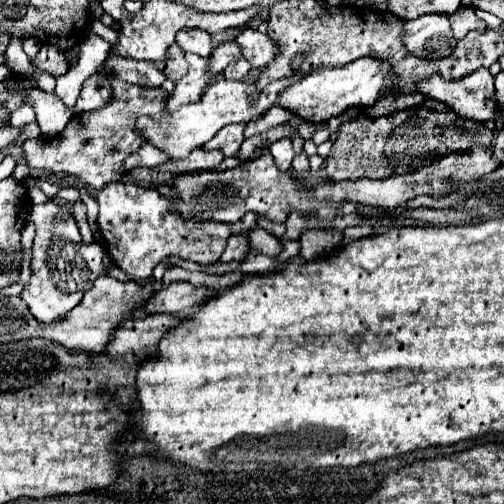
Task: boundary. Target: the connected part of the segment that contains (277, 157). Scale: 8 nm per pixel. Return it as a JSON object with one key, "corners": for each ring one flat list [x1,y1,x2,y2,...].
{"corners":[[288,137,272,143,270,153,272,153,272,157,274,157,274,161,276,161,276,167,278,167,280,171,290,171,292,159,294,159,294,151,292,151,292,141,290,141]]}

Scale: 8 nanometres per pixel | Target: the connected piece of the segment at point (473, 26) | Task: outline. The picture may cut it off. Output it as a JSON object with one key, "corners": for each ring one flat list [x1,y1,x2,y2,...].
{"corners":[[460,5,458,11,454,15,448,17,450,19,450,27,454,31,454,37,456,39,462,39,468,31,484,31,484,21,480,21,474,13,474,7,466,7,466,5]]}

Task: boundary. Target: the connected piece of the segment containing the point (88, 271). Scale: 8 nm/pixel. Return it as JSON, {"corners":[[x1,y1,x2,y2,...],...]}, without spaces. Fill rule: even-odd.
{"corners":[[46,201,42,205,32,205,30,217,36,225,36,237,34,237,34,257,32,257,32,279,30,285,24,287,24,293,20,295,26,305,30,307,30,313,40,323,52,323,60,315,66,315,72,311,82,295,94,285,94,281,106,273,102,265,104,251,98,243,84,243,80,229,74,221,74,215,60,215,60,205,56,201],[48,247,50,247,50,261,48,261]]}

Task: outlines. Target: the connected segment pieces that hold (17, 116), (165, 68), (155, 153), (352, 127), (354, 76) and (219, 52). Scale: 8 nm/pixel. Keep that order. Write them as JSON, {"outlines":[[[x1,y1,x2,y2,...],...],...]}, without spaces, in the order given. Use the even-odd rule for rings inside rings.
{"outlines":[[[22,103,14,113,12,113,12,127,22,127,36,121,34,107,30,103]],[[170,45,170,51,168,51,168,57,160,63,154,63,158,67,158,71,162,71,166,75,166,79,170,81,178,81,182,79,182,75,186,73,186,59,184,59,184,53,178,51,178,45]],[[144,143,136,153,132,153,124,163,122,169,124,173,130,173,136,167,156,167,168,161,168,155,164,151,158,151,154,145]],[[430,99,418,109,394,111,378,121,352,119,342,123,332,153,326,159,328,179,330,181,346,181,346,179,362,179,362,177,386,179,386,177,402,175,404,171,420,169,450,153,464,153,476,145,480,147,492,145,492,131,486,129,484,123,462,119,460,115,454,115,450,107,446,107,446,111,430,111,432,107,438,107,438,103],[364,121,366,121,366,129,364,129]],[[356,59,352,63,340,65,340,67,318,67,312,73,308,73,300,83,294,83,294,87,286,87,282,95,278,95,276,107,282,107,290,111,292,115,300,117,302,121,310,125,320,125,336,115,342,115,348,107,370,107,378,101,382,87,388,81,394,81,394,73,390,71,388,63,382,63,378,59]],[[228,41,228,43,222,43,218,45,212,55,210,55,210,63,208,63,208,73,210,75,220,75,228,63,232,61,238,61,240,59,240,49,234,41]]]}

